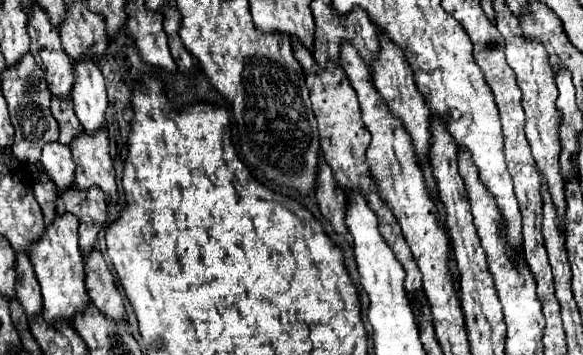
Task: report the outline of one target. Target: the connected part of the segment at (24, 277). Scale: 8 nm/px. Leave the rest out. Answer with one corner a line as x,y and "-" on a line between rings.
16,255
16,295
22,303
26,317
34,319
42,313
42,293
36,281
34,269
30,265
28,255

